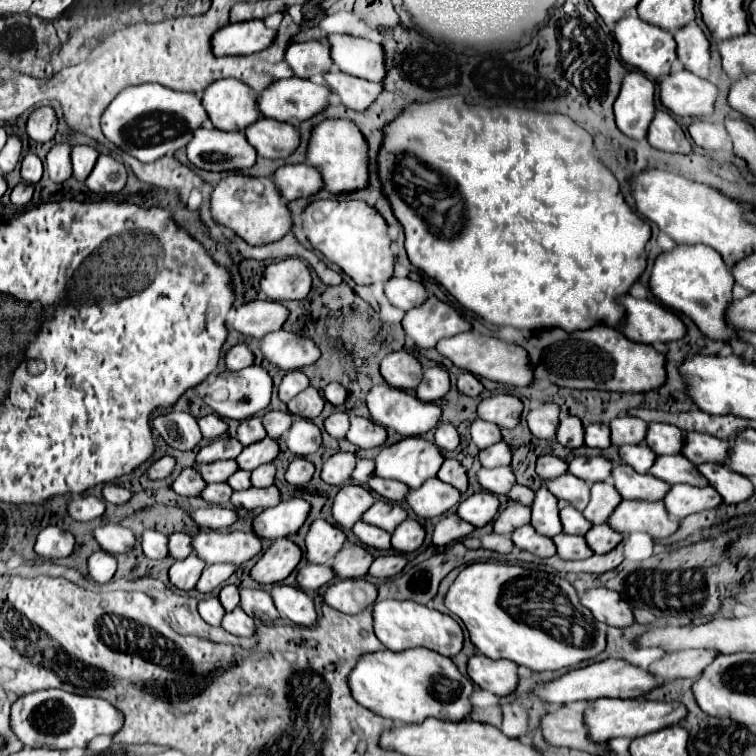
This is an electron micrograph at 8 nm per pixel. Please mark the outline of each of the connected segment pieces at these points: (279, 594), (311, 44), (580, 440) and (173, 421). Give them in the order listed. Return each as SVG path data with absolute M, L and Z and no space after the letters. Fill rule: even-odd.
M272 585L270 589L272 601L278 609L278 613L290 621L294 621L296 625L312 625L316 621L316 609L314 609L314 601L312 597L298 589L298 587L290 587L290 585Z
M306 41L306 43L292 43L284 55L286 63L290 65L296 77L310 79L314 75L322 75L332 69L330 47L324 41Z
M564 417L558 425L556 431L556 439L570 449L576 449L580 445L584 445L584 427L580 423L578 417Z
M166 411L154 417L152 425L170 447L180 451L192 449L202 439L196 419L186 411Z

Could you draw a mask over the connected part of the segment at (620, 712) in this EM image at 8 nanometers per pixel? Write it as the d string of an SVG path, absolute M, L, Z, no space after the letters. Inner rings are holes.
M596 699L588 701L584 711L586 731L594 743L606 743L614 737L628 737L628 739L642 737L660 727L674 725L682 717L686 717L686 707L682 703L662 703L648 699Z

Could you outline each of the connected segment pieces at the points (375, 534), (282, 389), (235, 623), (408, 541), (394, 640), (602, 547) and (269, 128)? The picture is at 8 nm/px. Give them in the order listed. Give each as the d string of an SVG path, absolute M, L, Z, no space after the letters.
M358 521L354 527L352 527L354 535L368 547L374 547L374 549L390 549L390 533L380 529L380 527L374 527L374 525L368 525L364 521Z
M300 369L288 371L284 375L280 387L278 387L278 397L280 397L280 401L288 403L294 395L298 395L300 391L304 391L308 385L310 385L310 381L308 381L308 377Z
M236 607L236 611L230 611L222 619L222 627L232 635L252 635L254 631L254 619L242 611L242 607Z
M406 519L392 533L392 547L396 551L402 551L402 553L412 553L412 551L416 551L422 545L424 535L426 535L424 533L424 527L418 521Z
M384 599L376 601L372 609L374 617L374 633L380 639L380 643L390 651L404 651L412 647L426 647L440 655L454 657L462 649L462 629L460 625L450 617L444 615L428 605L420 605L416 601L398 601L398 599Z
M602 523L602 525L594 525L586 535L584 535L588 547L594 551L594 553L608 553L610 549L614 549L620 541L622 541L622 535L618 531L612 531L610 525Z
M260 117L256 123L248 125L244 135L260 157L286 159L298 147L298 131L288 123L268 117Z

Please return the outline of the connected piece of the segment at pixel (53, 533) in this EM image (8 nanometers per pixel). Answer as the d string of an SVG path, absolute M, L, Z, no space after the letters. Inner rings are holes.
M48 525L38 533L36 539L36 553L46 559L68 557L74 551L74 537L68 531L62 531L56 525Z

